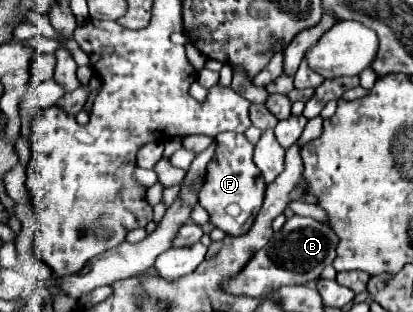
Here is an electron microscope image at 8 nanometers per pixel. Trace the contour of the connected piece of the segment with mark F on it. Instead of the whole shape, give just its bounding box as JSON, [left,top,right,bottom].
[200,132,266,236]

